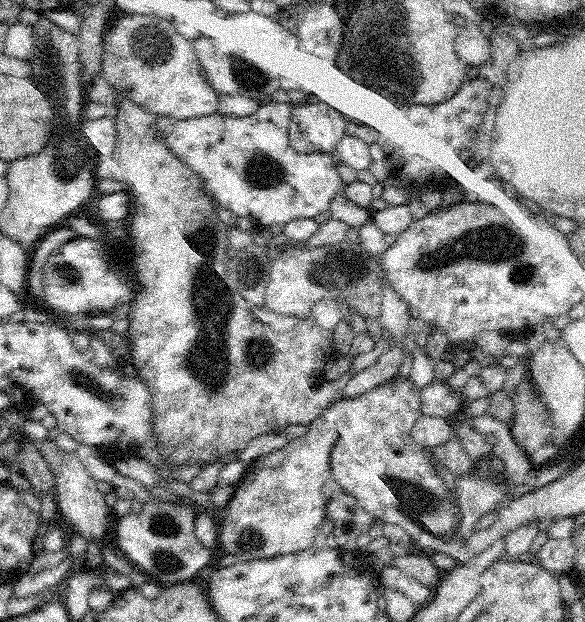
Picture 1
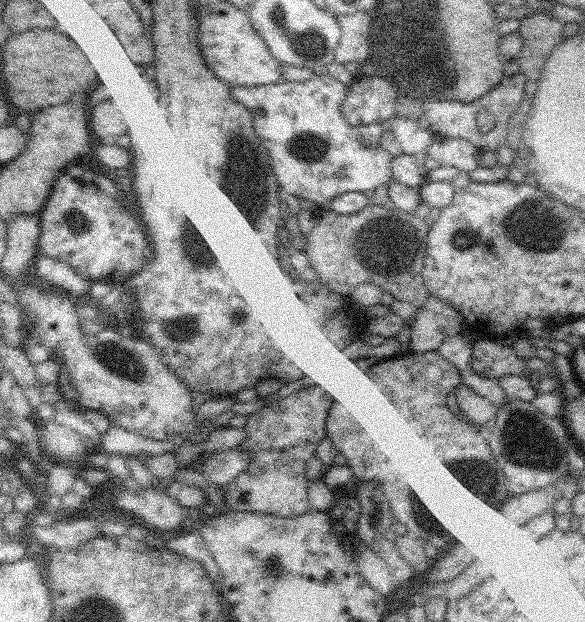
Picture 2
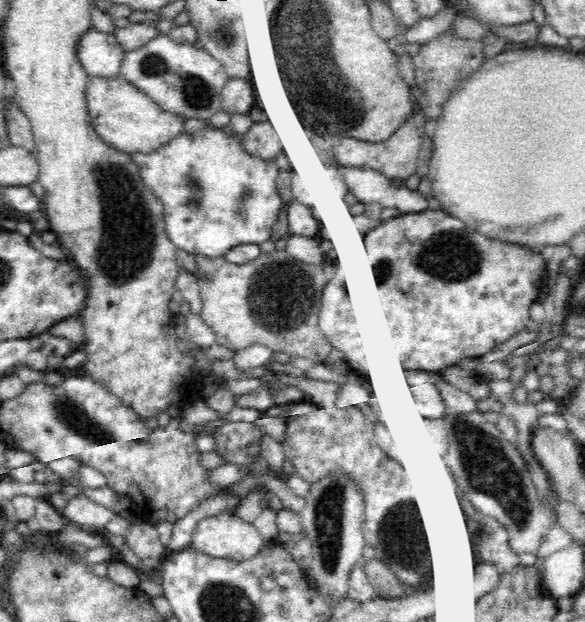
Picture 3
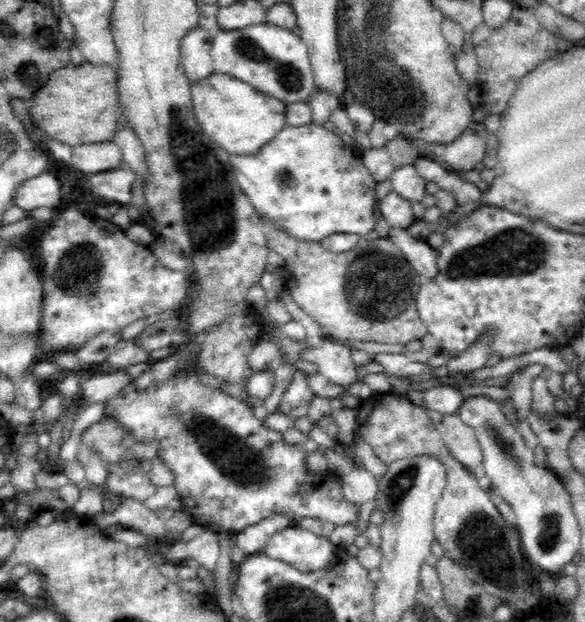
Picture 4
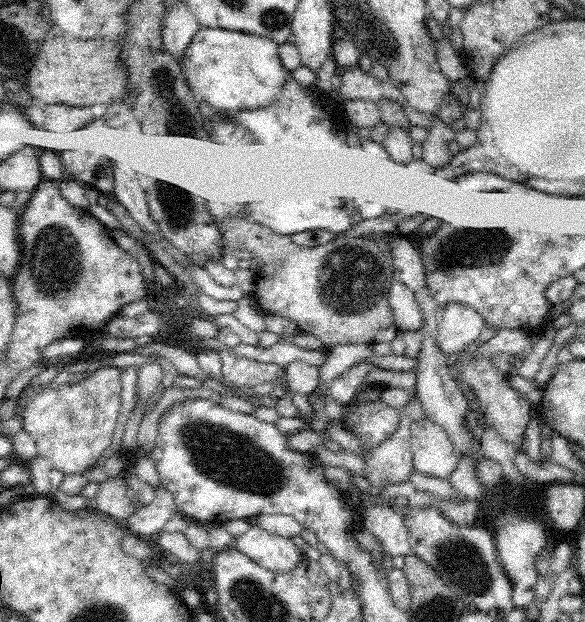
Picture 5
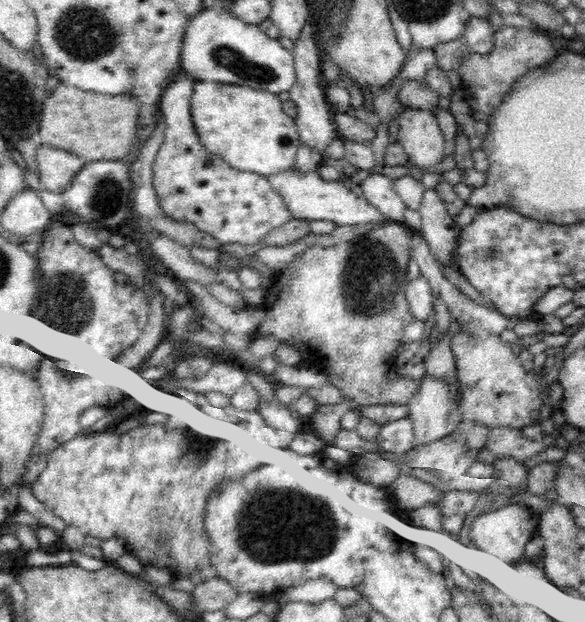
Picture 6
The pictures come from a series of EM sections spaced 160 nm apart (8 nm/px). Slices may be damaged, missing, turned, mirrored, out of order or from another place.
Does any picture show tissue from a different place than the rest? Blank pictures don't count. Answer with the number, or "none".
none

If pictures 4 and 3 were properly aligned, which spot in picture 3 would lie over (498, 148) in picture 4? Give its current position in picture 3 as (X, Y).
(434, 155)

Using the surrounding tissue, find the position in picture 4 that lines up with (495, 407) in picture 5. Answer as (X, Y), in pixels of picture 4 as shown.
(528, 414)

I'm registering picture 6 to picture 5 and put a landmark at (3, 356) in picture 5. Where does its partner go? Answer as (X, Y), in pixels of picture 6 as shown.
(30, 425)

